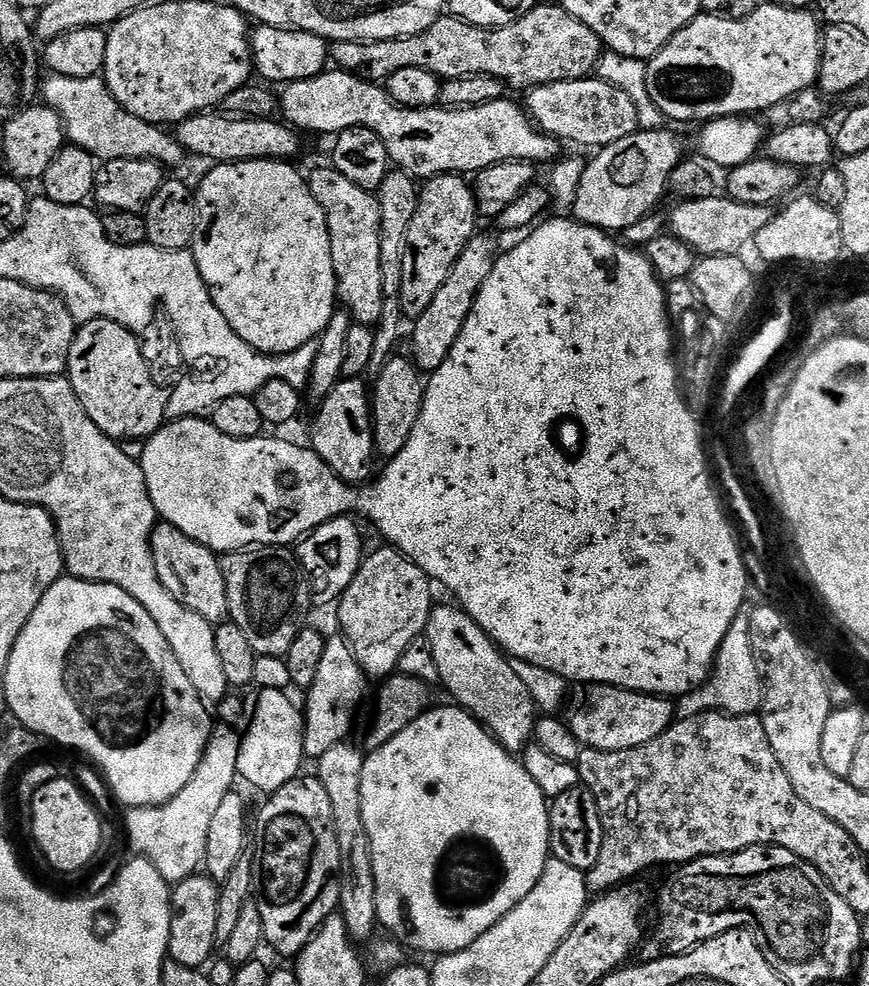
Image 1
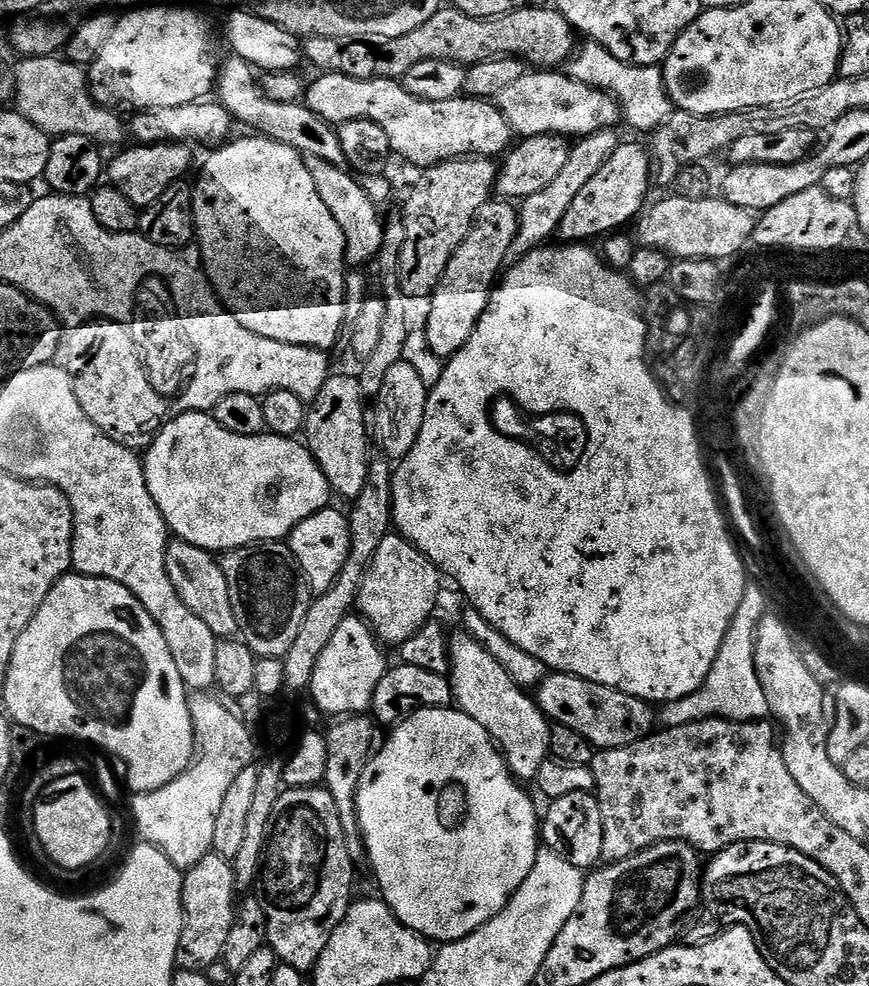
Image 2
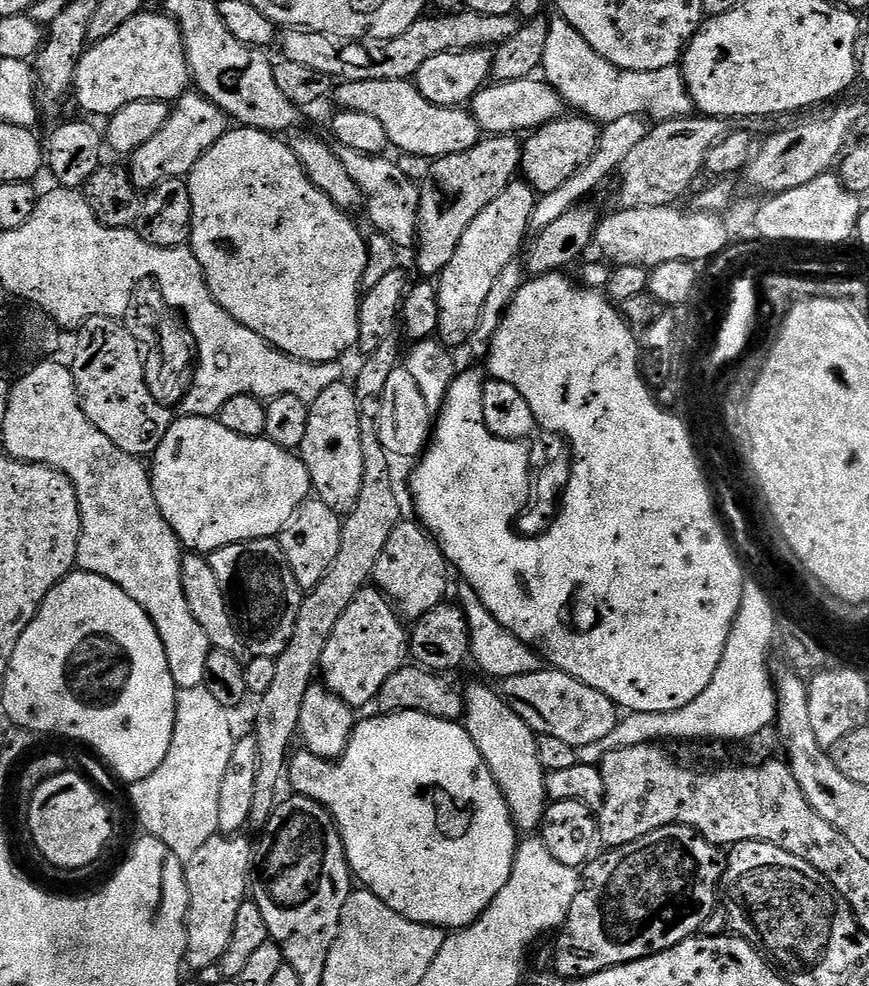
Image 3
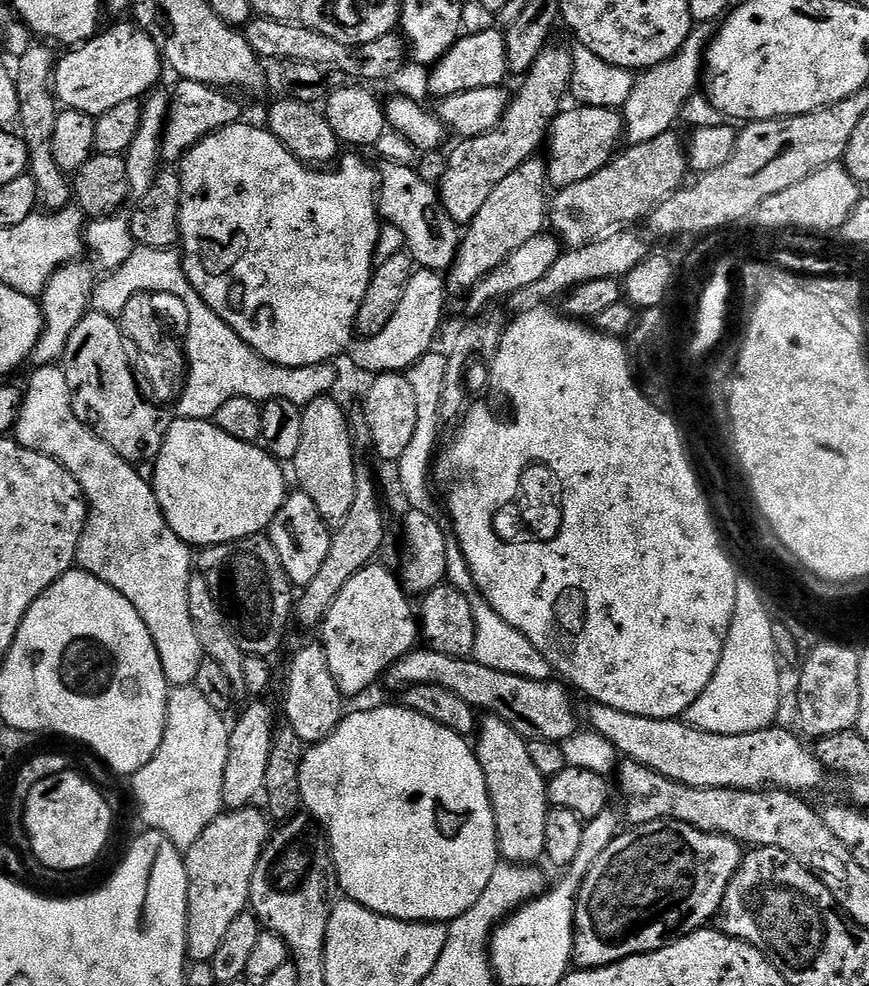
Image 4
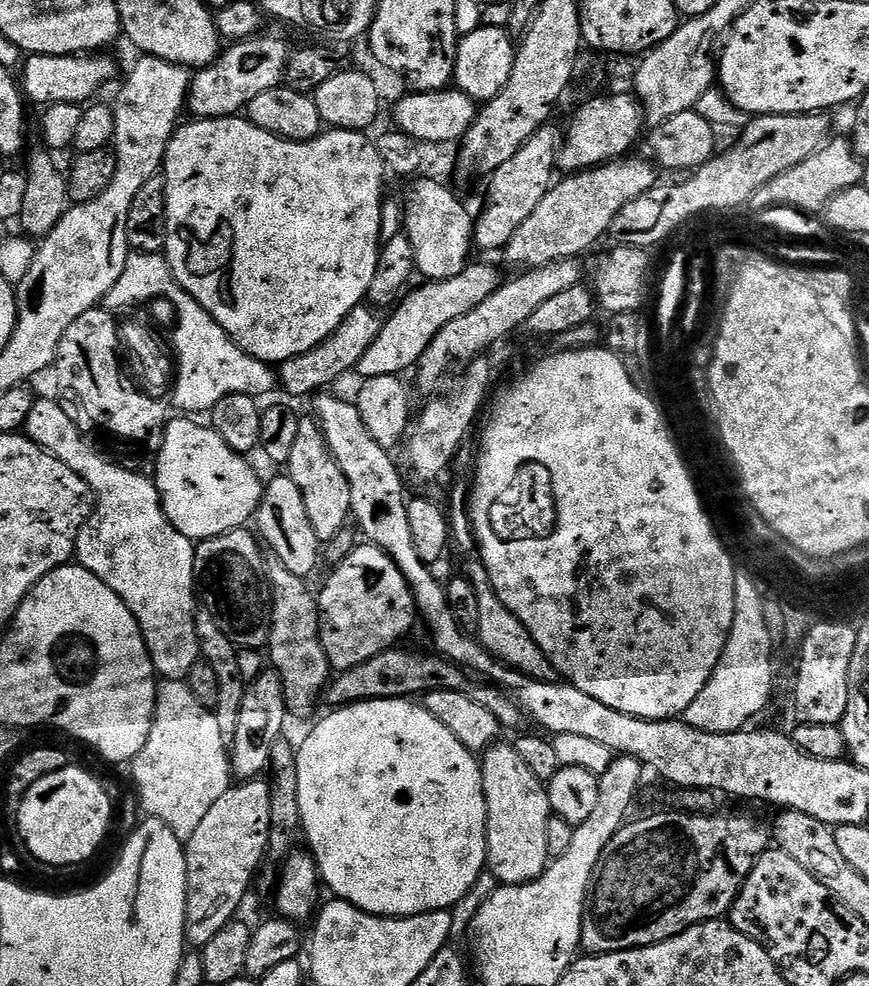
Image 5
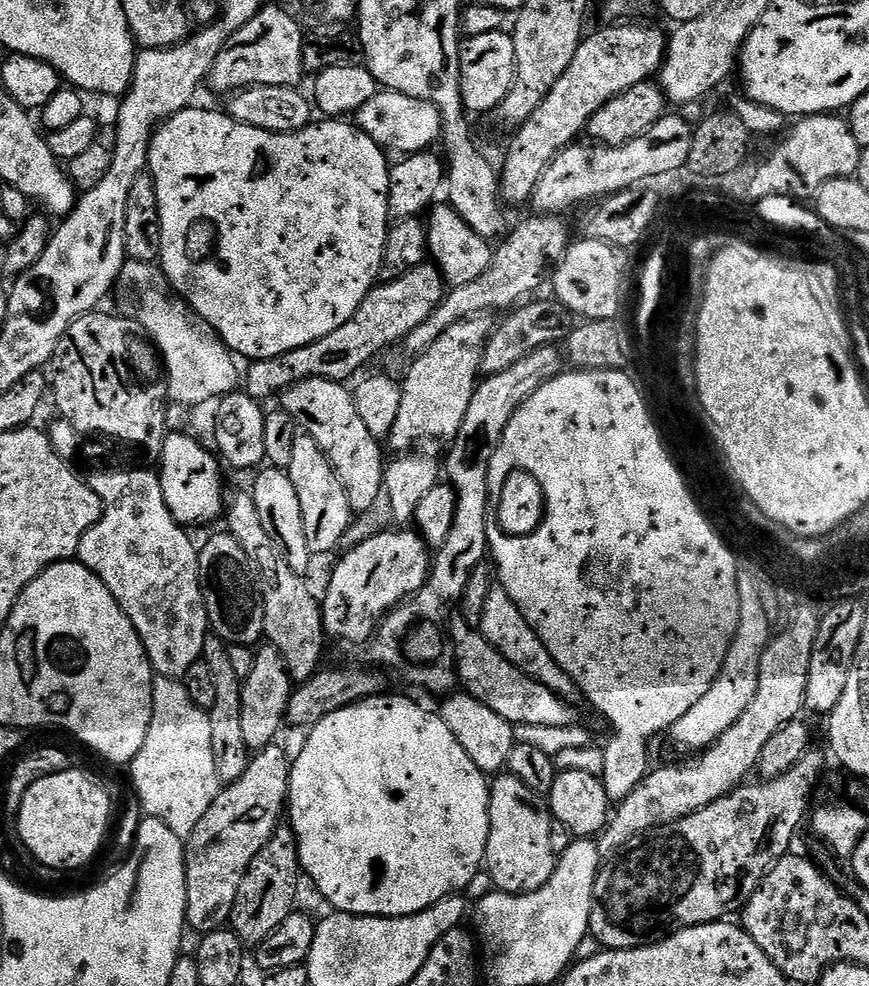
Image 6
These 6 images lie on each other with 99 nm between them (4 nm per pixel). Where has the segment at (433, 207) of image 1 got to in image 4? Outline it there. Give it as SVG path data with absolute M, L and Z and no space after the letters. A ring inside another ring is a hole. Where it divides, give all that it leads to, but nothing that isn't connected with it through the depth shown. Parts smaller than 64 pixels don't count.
M549 46L538 54L538 62L519 81L520 89L511 97L504 117L496 128L478 137L461 139L460 145L448 156L448 165L438 179L438 191L442 206L461 226L468 225L482 210L486 198L494 191L494 186L506 178L506 174L518 170L522 162L537 155L536 147L543 145L548 138L552 120L560 115L565 98L569 95L572 72L572 53L568 48ZM561 103L561 104L560 104Z

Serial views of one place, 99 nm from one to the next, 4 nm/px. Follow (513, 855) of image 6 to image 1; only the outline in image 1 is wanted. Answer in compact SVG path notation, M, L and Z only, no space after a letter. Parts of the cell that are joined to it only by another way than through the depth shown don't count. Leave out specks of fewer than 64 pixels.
M437 603L433 607L426 629L430 650L434 650L434 663L438 665L440 684L456 699L453 701L465 712L475 716L508 752L523 753L533 743L538 721L538 709L530 698L530 690L526 690L526 685L515 676L509 657L497 648L482 626L478 626L478 622L474 622L474 618L470 618L470 614L463 608L448 603Z

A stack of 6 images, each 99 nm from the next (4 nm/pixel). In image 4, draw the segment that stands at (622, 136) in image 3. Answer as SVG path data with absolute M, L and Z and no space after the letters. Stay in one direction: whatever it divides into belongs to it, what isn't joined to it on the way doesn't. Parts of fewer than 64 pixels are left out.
M696 24L686 42L682 42L682 50L678 50L678 54L674 54L658 66L641 71L635 77L630 96L622 107L624 131L629 145L651 142L658 138L658 134L673 131L672 123L676 124L680 120L684 104L692 99L701 83L704 58L713 35L712 24Z

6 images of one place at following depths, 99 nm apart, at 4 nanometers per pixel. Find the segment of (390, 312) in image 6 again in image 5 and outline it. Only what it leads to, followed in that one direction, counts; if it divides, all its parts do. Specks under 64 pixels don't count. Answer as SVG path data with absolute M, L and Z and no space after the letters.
M358 307L340 323L334 335L319 344L313 352L281 362L278 365L279 387L281 389L284 387L292 396L310 396L310 398L331 389L328 387L339 376L344 376L348 371L352 372L358 368L367 348L378 338L382 320L375 315L379 316L371 307Z

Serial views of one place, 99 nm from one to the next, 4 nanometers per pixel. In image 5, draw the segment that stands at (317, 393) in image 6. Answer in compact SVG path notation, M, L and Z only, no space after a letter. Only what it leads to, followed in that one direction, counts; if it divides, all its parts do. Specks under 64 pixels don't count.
M322 394L316 399L315 417L323 430L327 444L338 462L339 468L346 476L350 486L351 517L357 520L364 538L378 546L391 558L402 576L406 578L415 600L417 615L424 623L428 616L449 614L447 589L436 580L433 569L418 558L414 547L414 538L410 529L408 500L404 496L402 476L392 460L393 456L371 437L355 403L344 401L332 394Z

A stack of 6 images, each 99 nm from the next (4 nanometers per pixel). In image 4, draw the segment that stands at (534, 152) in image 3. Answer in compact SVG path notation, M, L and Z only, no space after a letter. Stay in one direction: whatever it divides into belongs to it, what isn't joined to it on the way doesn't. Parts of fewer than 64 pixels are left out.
M565 107L560 115L553 118L552 126L548 129L548 182L556 190L583 182L585 178L590 178L590 174L598 174L598 170L602 170L602 166L617 155L626 136L623 115L617 109L573 107Z

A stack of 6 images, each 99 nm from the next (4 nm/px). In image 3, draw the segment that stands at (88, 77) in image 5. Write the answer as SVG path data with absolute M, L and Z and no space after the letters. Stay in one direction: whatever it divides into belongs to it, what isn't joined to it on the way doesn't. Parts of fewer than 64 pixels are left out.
M145 10L114 30L110 38L102 38L85 47L76 61L71 86L82 111L107 118L130 102L175 102L184 95L190 84L190 73L184 57L180 26L171 15L157 12Z

